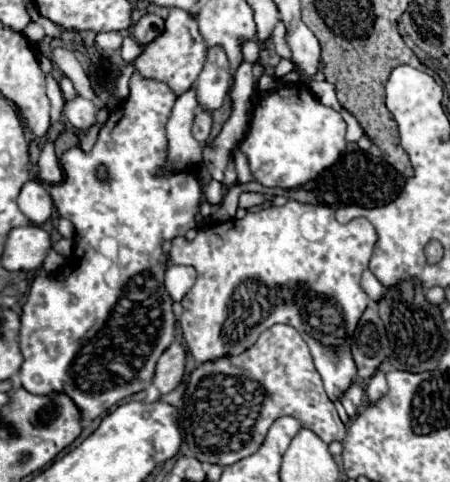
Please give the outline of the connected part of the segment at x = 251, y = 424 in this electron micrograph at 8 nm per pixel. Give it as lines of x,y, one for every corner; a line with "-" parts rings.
273,325
241,355
205,361
193,369
183,395
183,441
201,463
233,465
253,455
271,423
283,415
299,419
325,443
345,437
345,425
323,389
307,343
291,325

